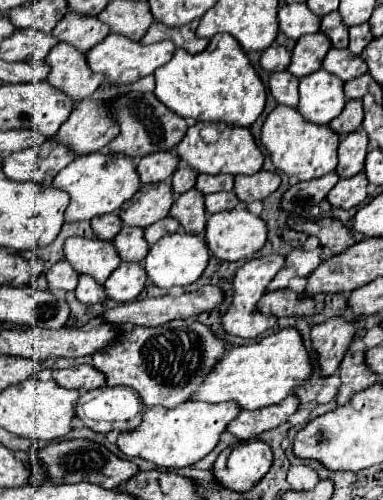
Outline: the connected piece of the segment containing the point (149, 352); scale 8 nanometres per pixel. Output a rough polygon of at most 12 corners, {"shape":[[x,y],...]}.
{"shape":[[194,318],[130,328],[92,356],[106,386],[172,408],[226,344]]}

